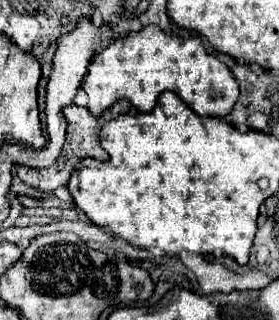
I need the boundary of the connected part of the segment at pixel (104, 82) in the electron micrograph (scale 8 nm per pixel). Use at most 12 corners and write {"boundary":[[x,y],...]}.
{"boundary":[[154,24],[96,54],[88,110],[150,112],[160,92],[198,116],[238,100],[232,72],[200,38]]}

